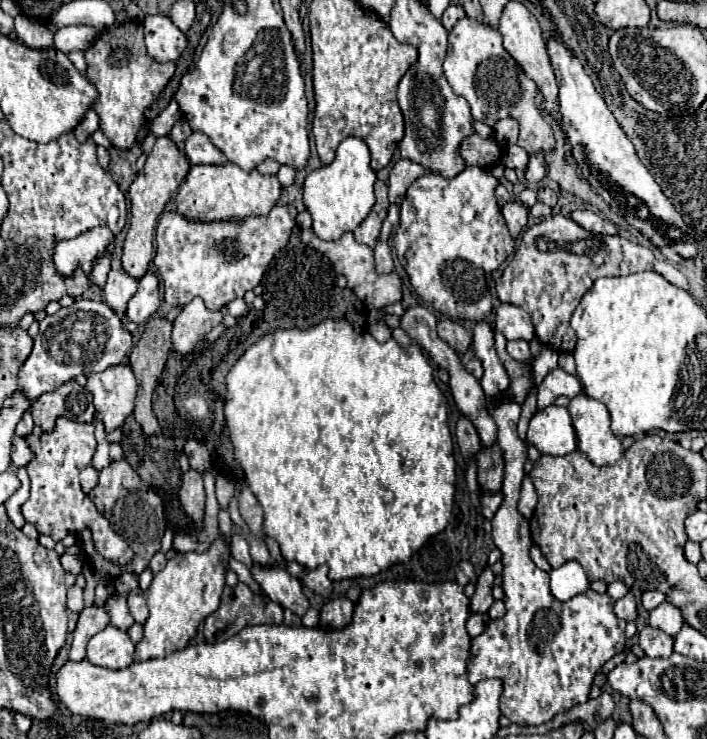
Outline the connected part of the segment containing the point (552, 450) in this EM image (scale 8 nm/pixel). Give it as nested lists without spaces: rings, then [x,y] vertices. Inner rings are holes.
[[[551,404],[543,410],[537,410],[537,414],[529,422],[527,442],[531,446],[535,446],[541,454],[571,454],[571,452],[575,452],[577,450],[577,436],[573,434],[573,422],[569,418],[567,408]]]

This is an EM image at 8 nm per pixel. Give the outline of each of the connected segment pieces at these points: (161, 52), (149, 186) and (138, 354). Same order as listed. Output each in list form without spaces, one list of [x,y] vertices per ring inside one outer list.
[[[163,14],[145,16],[145,44],[147,54],[155,62],[177,62],[187,48],[187,38],[177,26]]]
[[[163,136],[163,138],[157,138],[151,154],[147,156],[147,162],[141,170],[141,174],[137,174],[137,178],[133,180],[131,188],[129,188],[129,200],[131,200],[131,226],[129,226],[129,232],[125,236],[125,242],[123,242],[123,270],[139,280],[151,260],[153,260],[153,238],[155,238],[155,228],[157,228],[157,220],[165,208],[165,204],[171,200],[173,192],[177,192],[179,184],[183,182],[183,178],[187,176],[189,172],[189,162],[185,158],[185,154],[177,148],[177,144],[169,138],[169,136]]]
[[[151,318],[139,338],[139,342],[135,344],[135,348],[131,350],[129,354],[129,366],[133,370],[133,374],[137,376],[139,380],[139,390],[137,390],[137,398],[135,398],[135,420],[141,424],[143,428],[143,434],[145,436],[153,436],[153,434],[159,434],[161,428],[159,428],[159,422],[157,418],[153,416],[153,410],[151,410],[151,398],[153,398],[153,390],[157,386],[157,380],[163,372],[163,366],[165,366],[165,360],[167,360],[167,354],[171,350],[171,322],[163,320],[163,318]]]

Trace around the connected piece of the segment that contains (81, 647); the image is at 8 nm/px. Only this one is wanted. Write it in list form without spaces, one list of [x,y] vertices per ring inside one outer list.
[[[97,606],[83,608],[83,612],[79,614],[79,620],[77,620],[77,628],[73,632],[73,642],[69,648],[69,660],[71,662],[83,660],[89,638],[93,634],[101,632],[107,624],[109,624],[109,616],[103,608],[97,608]]]

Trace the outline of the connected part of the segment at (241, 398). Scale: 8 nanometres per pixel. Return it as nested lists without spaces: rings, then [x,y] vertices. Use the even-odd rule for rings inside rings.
[[[325,320],[309,330],[275,330],[273,334],[263,336],[237,360],[225,378],[225,386],[225,422],[235,448],[235,460],[241,464],[251,492],[263,506],[263,532],[279,544],[285,560],[295,560],[307,570],[327,564],[329,580],[359,576],[369,578],[393,564],[409,562],[413,552],[417,552],[431,536],[445,530],[455,496],[453,440],[447,422],[447,408],[443,406],[443,394],[433,380],[433,370],[419,344],[403,348],[393,338],[377,342],[369,332],[355,332],[347,320]]]

